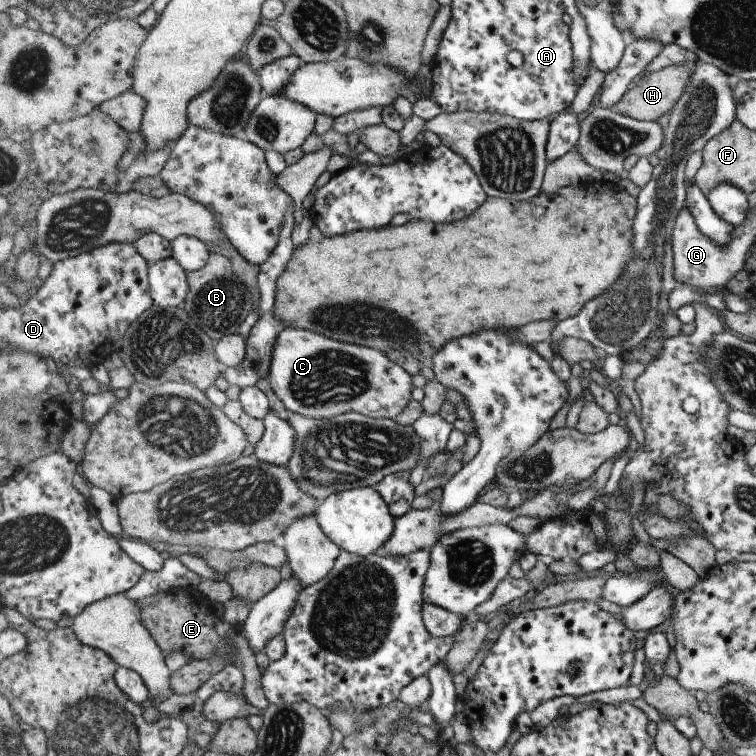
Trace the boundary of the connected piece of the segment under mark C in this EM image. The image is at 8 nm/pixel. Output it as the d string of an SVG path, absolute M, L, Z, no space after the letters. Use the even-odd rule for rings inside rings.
M287 327L278 338L267 380L292 411L316 419L356 412L395 420L413 398L413 376L383 352Z

